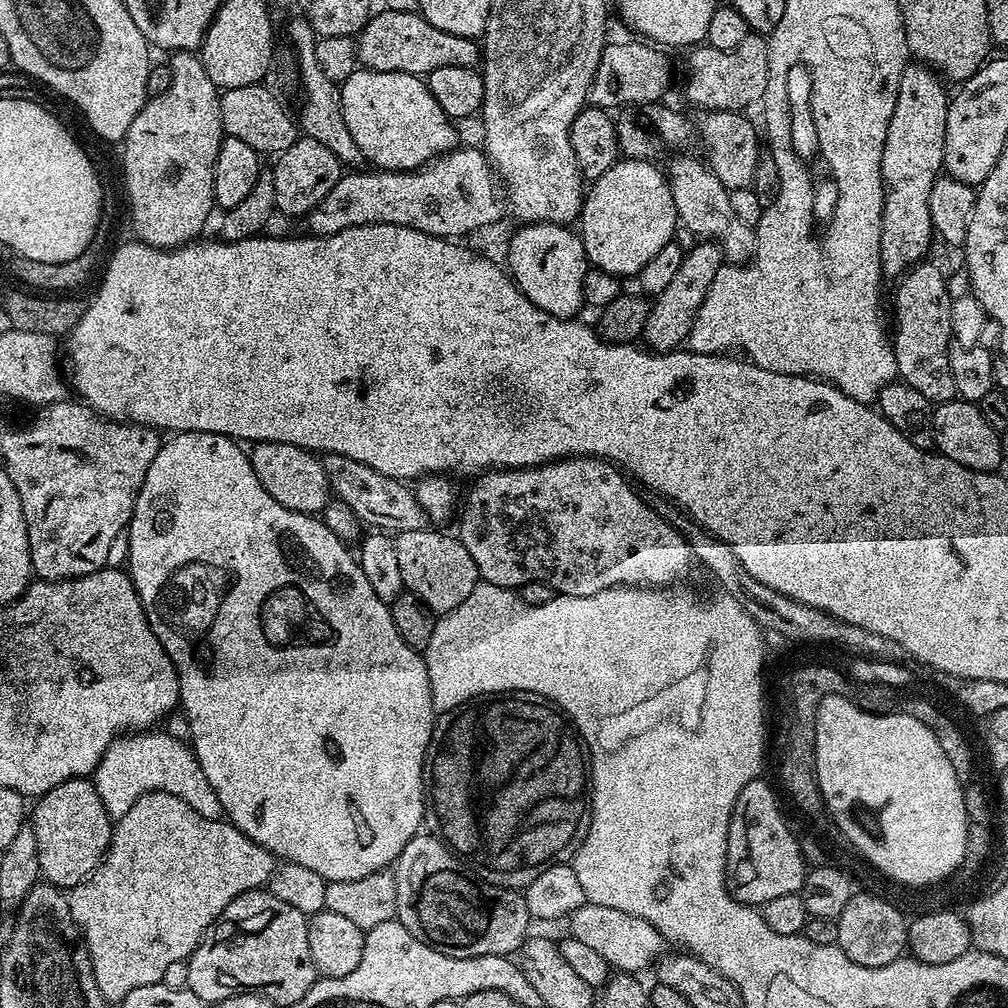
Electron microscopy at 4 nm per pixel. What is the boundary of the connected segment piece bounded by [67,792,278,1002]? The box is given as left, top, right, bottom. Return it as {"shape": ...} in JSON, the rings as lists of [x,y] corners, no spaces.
{"shape":[[[151,792],[138,798],[138,802],[134,802],[134,806],[130,806],[130,810],[126,810],[126,814],[122,814],[115,821],[112,842],[108,846],[108,851],[104,853],[100,865],[82,883],[74,886],[67,893],[72,921],[80,929],[84,945],[88,947],[88,957],[94,970],[94,982],[98,982],[98,990],[102,990],[102,994],[108,1001],[119,1002],[126,998],[126,994],[130,994],[130,990],[138,990],[138,986],[161,983],[167,977],[164,975],[179,960],[180,963],[187,961],[192,951],[200,945],[204,933],[222,914],[222,910],[226,910],[226,906],[230,906],[230,902],[234,902],[234,898],[238,898],[243,892],[263,889],[277,867],[277,857],[273,856],[271,852],[267,852],[262,846],[258,846],[258,842],[246,838],[246,834],[242,834],[242,830],[238,830],[227,819],[202,818],[202,814],[198,814],[198,810],[190,810],[186,801],[169,792]]]}

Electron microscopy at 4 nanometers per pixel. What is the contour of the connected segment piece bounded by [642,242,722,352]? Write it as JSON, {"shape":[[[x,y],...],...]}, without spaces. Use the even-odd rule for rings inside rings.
{"shape":[[[696,242],[684,253],[682,266],[678,266],[678,274],[670,281],[670,286],[662,290],[651,303],[646,326],[642,337],[643,343],[653,352],[671,352],[679,349],[687,341],[694,318],[706,298],[706,290],[710,290],[710,282],[714,282],[714,274],[722,267],[720,245],[715,242]]]}

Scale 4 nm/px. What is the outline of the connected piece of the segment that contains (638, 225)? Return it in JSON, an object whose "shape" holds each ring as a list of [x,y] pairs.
{"shape":[[[621,158],[614,166],[610,166],[610,170],[606,170],[606,174],[591,181],[578,217],[578,231],[591,267],[601,268],[611,276],[636,278],[639,277],[642,266],[646,266],[646,262],[650,262],[650,258],[654,258],[654,254],[658,254],[662,246],[673,243],[675,236],[672,235],[678,229],[674,198],[670,194],[667,175],[661,169],[659,172],[652,163],[651,159]]]}

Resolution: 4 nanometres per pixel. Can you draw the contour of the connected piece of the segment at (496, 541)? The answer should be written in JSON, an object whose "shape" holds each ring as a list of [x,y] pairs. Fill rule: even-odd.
{"shape":[[[569,456],[562,460],[553,460],[551,464],[541,464],[539,468],[506,468],[503,470],[489,470],[479,477],[475,481],[476,484],[468,492],[468,497],[463,497],[462,500],[462,511],[459,513],[460,516],[460,532],[458,531],[458,538],[466,546],[466,550],[470,550],[470,558],[474,558],[474,566],[478,566],[480,571],[481,581],[485,584],[493,584],[499,588],[510,588],[513,590],[518,590],[523,584],[529,584],[530,582],[542,582],[543,584],[549,584],[552,588],[553,593],[559,594],[561,596],[589,596],[590,594],[598,594],[602,590],[613,586],[628,586],[633,582],[639,582],[644,586],[672,586],[676,579],[687,570],[691,564],[694,564],[694,557],[692,555],[692,547],[688,544],[688,541],[680,535],[678,530],[674,530],[668,523],[661,518],[659,511],[655,507],[651,508],[634,489],[631,488],[633,485],[629,483],[626,479],[625,473],[617,469],[615,464],[610,464],[606,460],[601,460],[595,456]]]}

